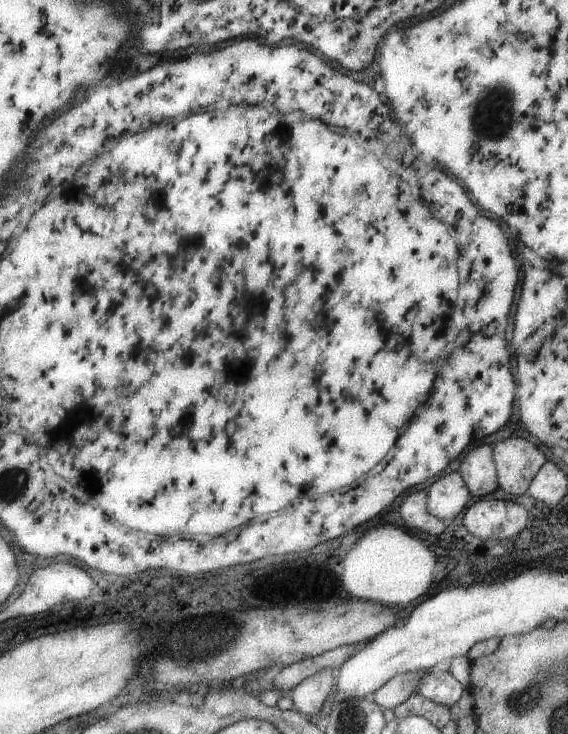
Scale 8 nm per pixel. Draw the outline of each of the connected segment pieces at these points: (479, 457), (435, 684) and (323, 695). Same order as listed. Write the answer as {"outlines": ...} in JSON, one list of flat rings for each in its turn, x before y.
{"outlines":[[[492,446,471,448,460,464,458,472,463,476,473,496,486,496,498,488,497,466,492,460]],[[449,671,428,672,419,687,419,693,448,707,457,706,464,690,465,687]],[[327,669,317,676,308,678,300,687,292,691,296,707,305,716,320,716,325,710,329,697,334,691,338,670]]]}

